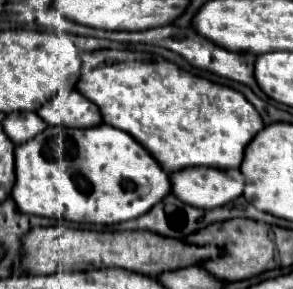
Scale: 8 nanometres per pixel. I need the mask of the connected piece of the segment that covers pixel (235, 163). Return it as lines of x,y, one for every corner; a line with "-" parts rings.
85,52
77,90
99,106
105,124
129,132
169,174
193,166
239,168
247,144
265,128
241,92
199,78
155,54

